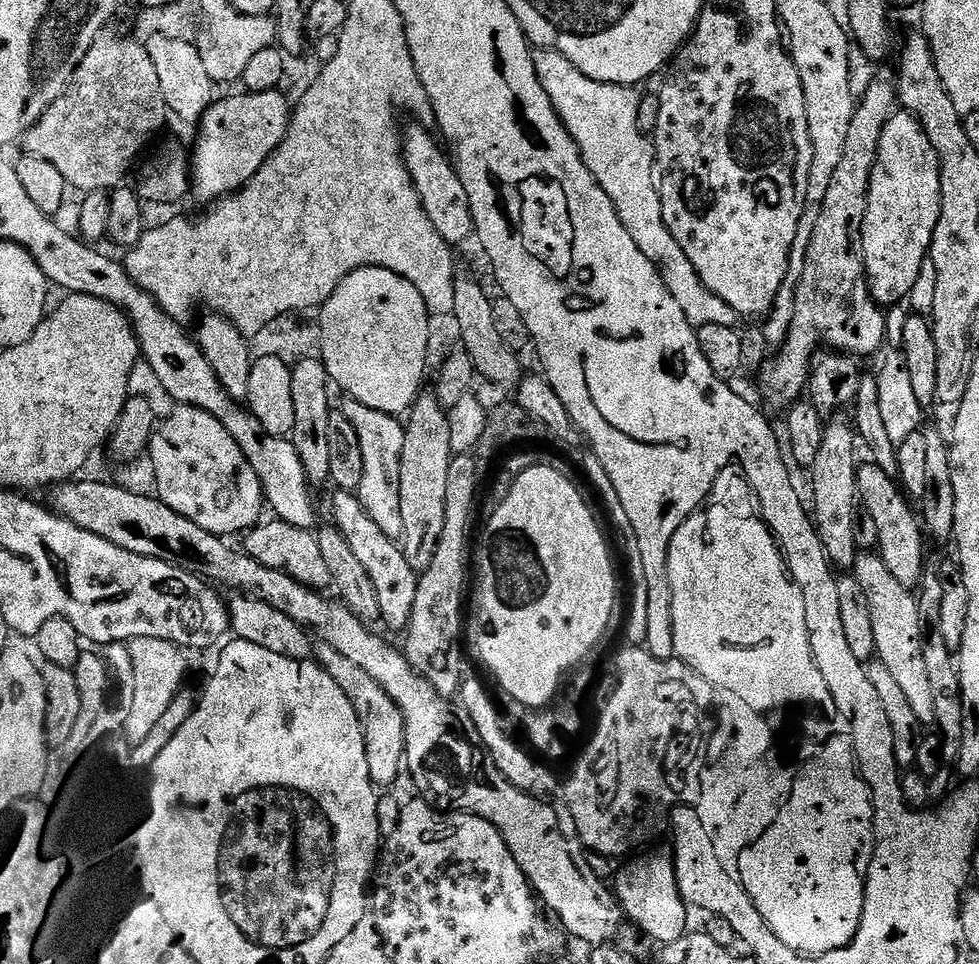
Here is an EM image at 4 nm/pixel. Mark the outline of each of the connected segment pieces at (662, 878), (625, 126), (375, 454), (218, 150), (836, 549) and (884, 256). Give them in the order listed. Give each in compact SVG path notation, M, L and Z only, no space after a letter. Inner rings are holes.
M660 852L654 853L653 856L640 855L633 855L621 863L625 864L616 872L614 895L621 908L624 909L625 917L631 923L633 920L650 939L657 940L660 944L672 944L675 940L683 938L684 931L688 928L688 913L690 913L690 908L680 893L681 884L676 877L675 858L672 854L663 856Z
M537 51L534 66L550 102L560 115L560 121L564 123L564 129L572 135L584 165L616 207L638 250L642 250L642 254L646 254L646 258L650 258L660 271L660 277L665 280L670 294L674 294L675 301L682 306L689 324L695 329L709 325L736 328L736 311L701 282L698 270L694 270L694 262L686 258L674 234L664 232L664 224L660 224L662 206L656 189L656 154L653 143L640 129L640 96L636 93L639 91L626 84L591 80L560 52Z
M351 398L345 401L344 416L348 419L349 426L356 431L356 440L360 443L360 460L364 463L358 499L364 505L368 515L381 527L389 539L395 542L403 541L402 518L393 513L399 506L399 466L405 425L397 417L374 410L362 402Z
M280 92L228 96L209 104L198 121L200 137L190 152L190 192L205 202L215 202L244 187L268 163L288 132L290 104Z
M844 414L832 416L826 423L822 442L816 456L810 463L809 470L812 480L812 517L816 525L819 540L827 552L829 561L835 567L848 570L853 567L858 553L856 547L856 508L860 506L857 490L856 470L858 459L854 450L858 444L856 432L851 419Z
M896 110L881 132L876 164L869 178L868 205L858 232L869 290L878 305L896 304L911 294L912 287L920 280L920 271L926 268L932 250L932 235L938 226L939 217L940 159L919 120L911 112Z

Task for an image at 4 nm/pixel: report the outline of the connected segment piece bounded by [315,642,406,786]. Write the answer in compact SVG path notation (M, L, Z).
M320 642L316 644L315 659L342 686L346 698L354 706L354 714L358 714L360 729L364 735L364 749L366 750L366 762L370 770L370 778L373 785L392 784L402 774L402 765L405 763L404 739L406 730L403 729L402 710L395 704L394 698L383 690L378 682L374 682L370 675L366 674L357 664L334 650L333 646Z

